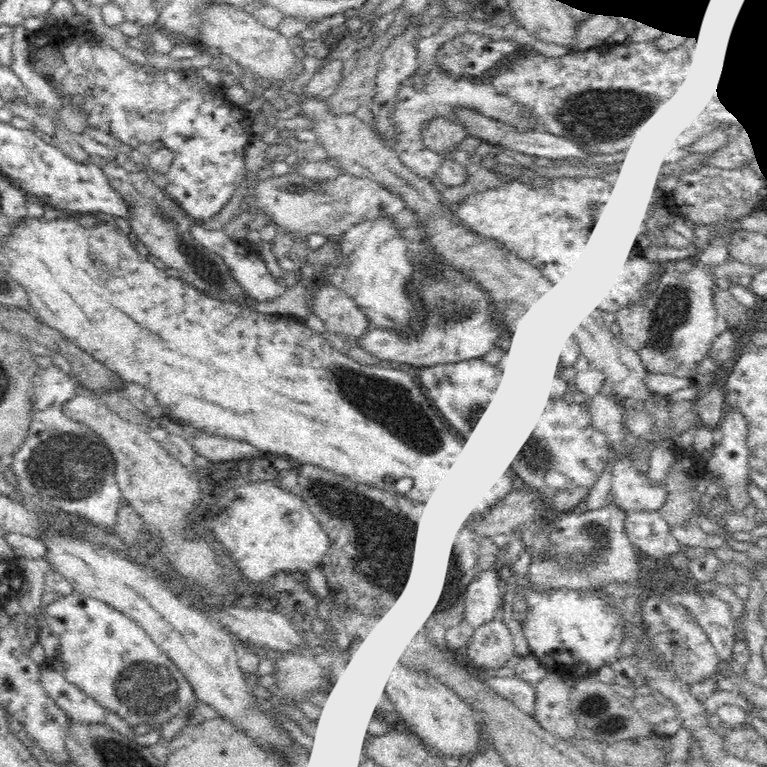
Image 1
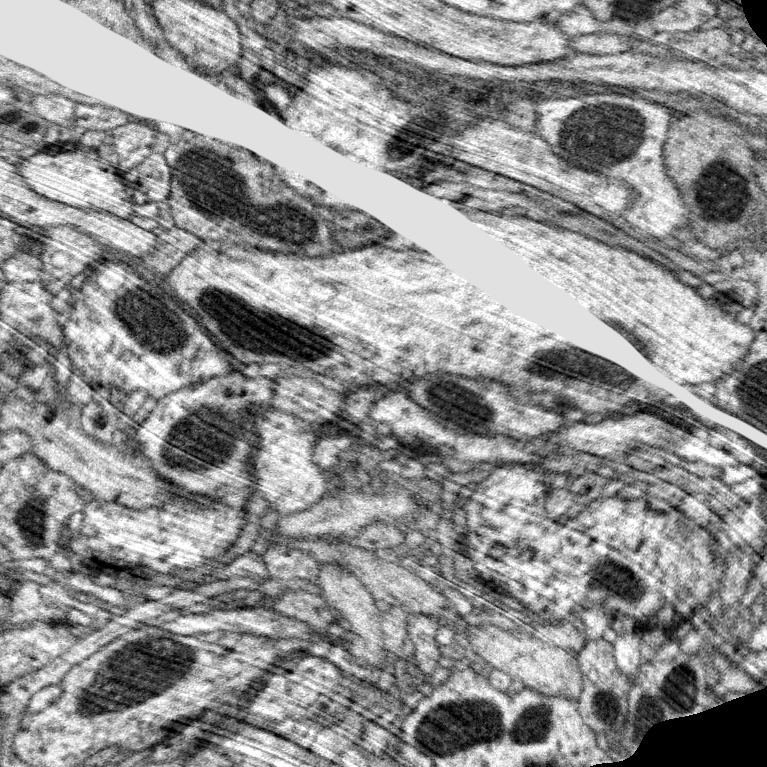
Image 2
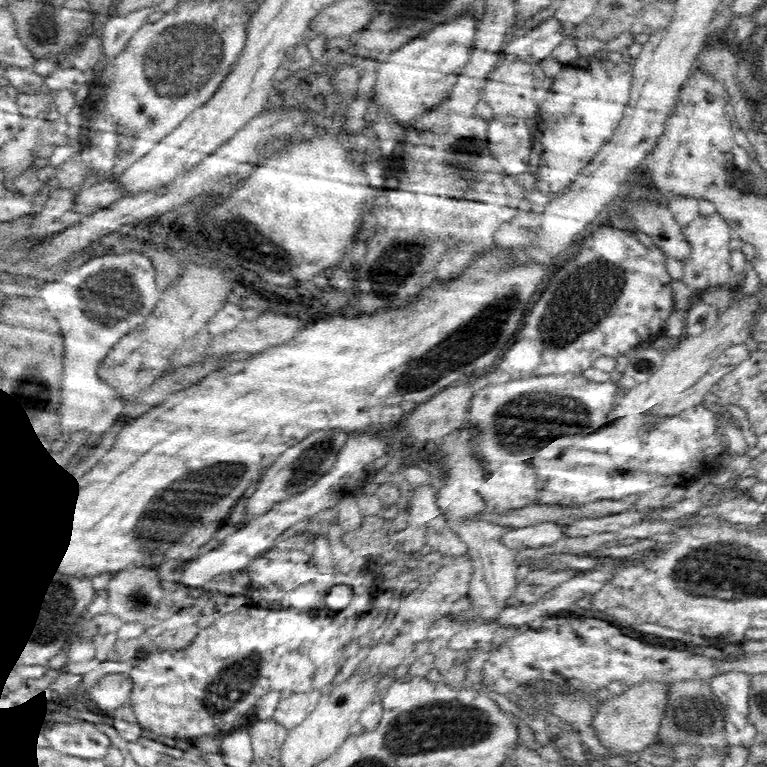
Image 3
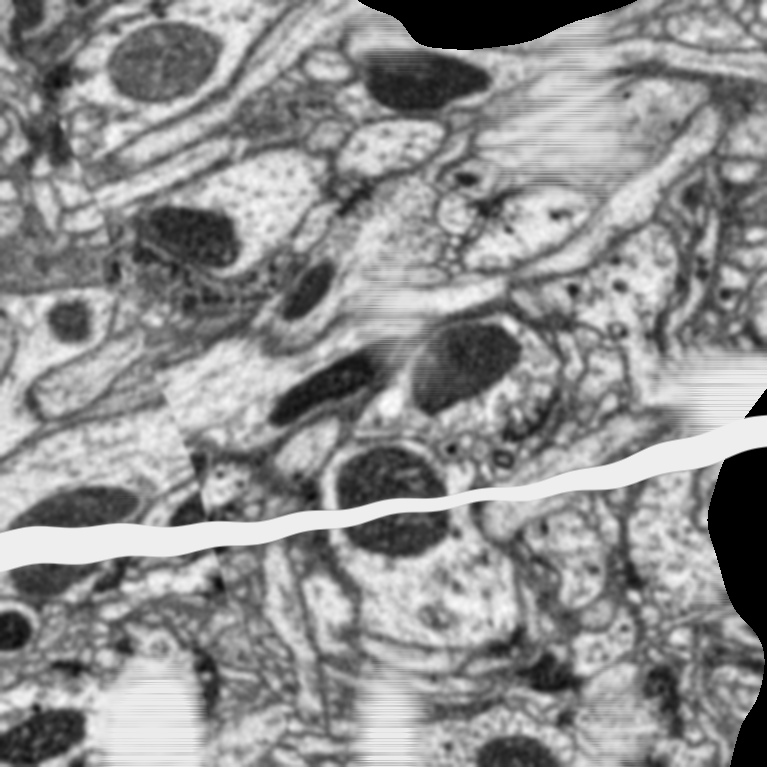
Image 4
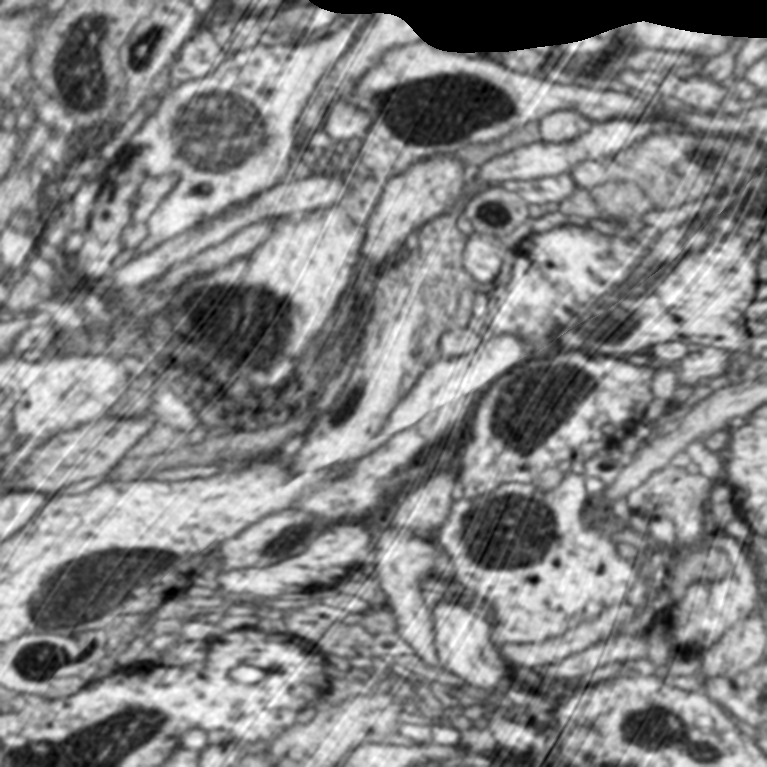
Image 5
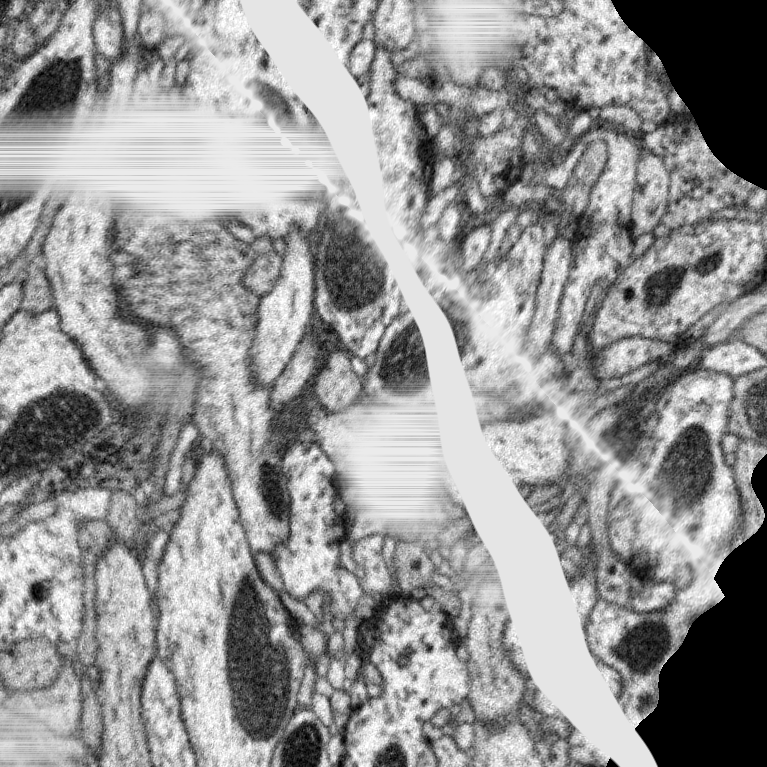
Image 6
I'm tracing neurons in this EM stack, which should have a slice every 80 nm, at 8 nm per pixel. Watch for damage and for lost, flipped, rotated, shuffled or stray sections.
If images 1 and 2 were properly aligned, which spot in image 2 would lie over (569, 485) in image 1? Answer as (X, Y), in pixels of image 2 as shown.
(106, 291)

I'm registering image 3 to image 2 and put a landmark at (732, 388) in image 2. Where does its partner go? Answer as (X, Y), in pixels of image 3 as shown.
(78, 582)

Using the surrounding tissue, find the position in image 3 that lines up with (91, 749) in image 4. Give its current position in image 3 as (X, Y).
(271, 688)

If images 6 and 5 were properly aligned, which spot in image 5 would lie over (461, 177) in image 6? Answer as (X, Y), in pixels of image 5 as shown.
(628, 468)

